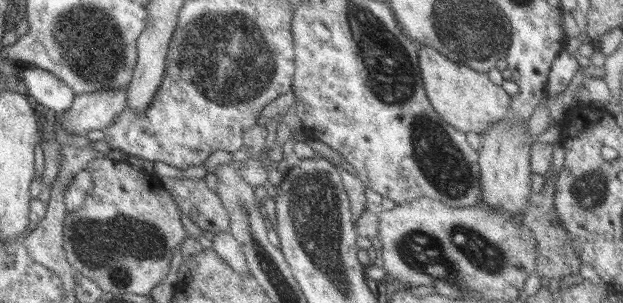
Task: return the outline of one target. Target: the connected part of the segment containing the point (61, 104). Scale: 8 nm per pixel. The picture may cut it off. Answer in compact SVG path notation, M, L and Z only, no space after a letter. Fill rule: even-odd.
M29 68L21 74L25 85L25 92L32 103L41 104L53 112L62 113L69 108L72 98L76 95L59 78L41 70Z

